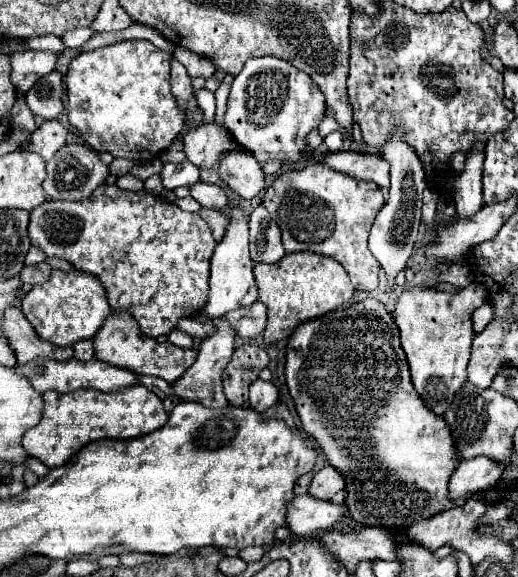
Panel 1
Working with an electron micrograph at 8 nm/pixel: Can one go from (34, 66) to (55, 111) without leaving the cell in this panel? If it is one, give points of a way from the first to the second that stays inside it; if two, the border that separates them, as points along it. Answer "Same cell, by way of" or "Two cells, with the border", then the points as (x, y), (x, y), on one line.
Two cells, with the border (24, 95), (40, 79), (47, 77), (50, 73), (53, 73), (55, 71)

